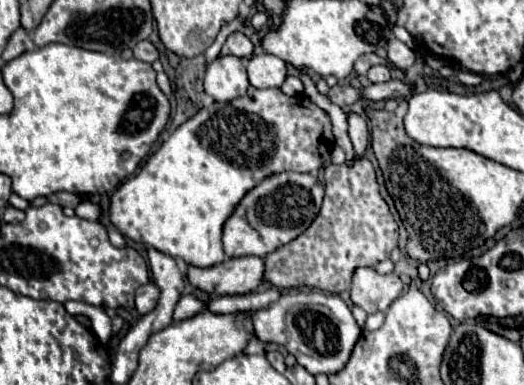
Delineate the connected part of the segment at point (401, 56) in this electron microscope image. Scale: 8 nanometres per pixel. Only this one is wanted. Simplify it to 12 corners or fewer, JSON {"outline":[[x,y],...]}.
{"outline":[[391,39],[389,61],[407,71],[415,63],[415,51]]}

